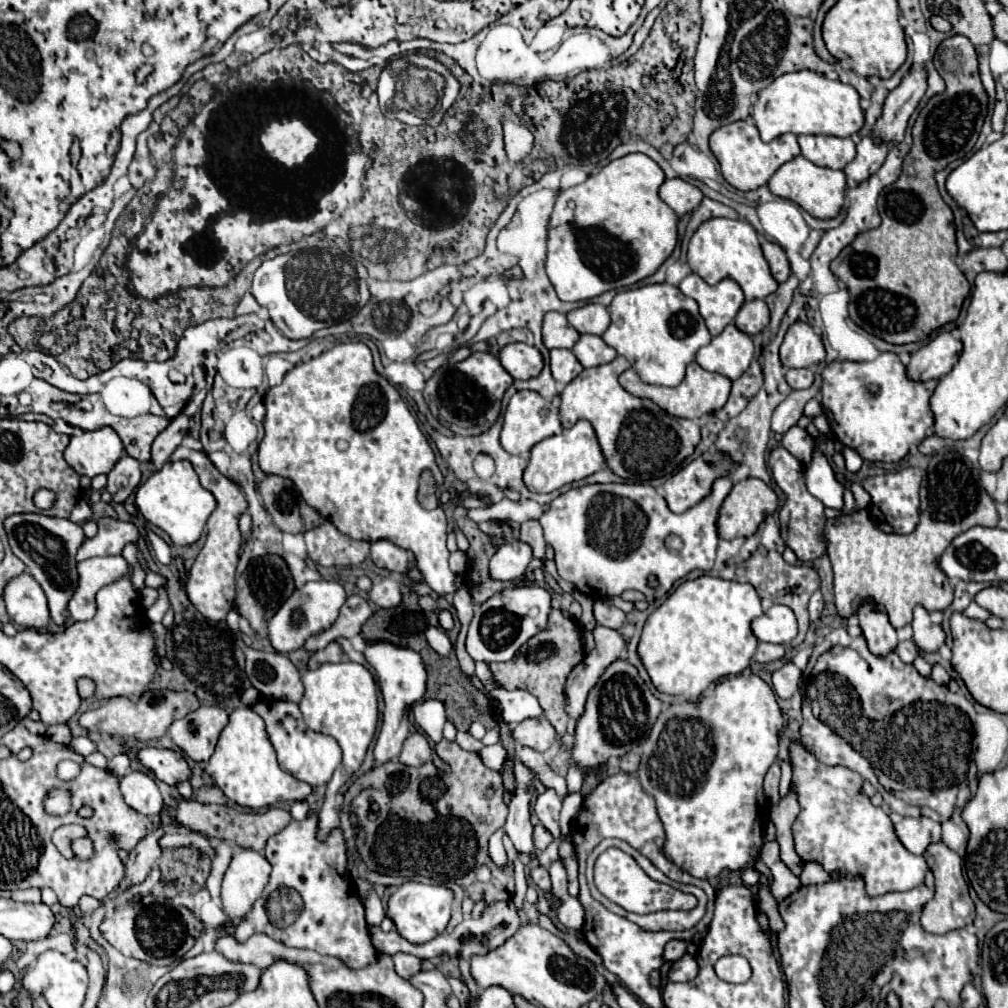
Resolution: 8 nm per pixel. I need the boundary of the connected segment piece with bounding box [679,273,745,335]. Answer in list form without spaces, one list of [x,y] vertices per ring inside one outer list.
[[[691,273],[681,281],[679,289],[699,303],[699,313],[711,335],[719,335],[735,319],[745,301],[741,287],[733,279],[721,279],[709,285],[699,275]]]

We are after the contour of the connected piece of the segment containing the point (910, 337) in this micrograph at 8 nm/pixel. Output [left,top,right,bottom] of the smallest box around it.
[831,35,987,345]

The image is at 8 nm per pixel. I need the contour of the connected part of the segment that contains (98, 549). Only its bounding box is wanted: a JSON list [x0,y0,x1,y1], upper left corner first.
[76,517,139,562]

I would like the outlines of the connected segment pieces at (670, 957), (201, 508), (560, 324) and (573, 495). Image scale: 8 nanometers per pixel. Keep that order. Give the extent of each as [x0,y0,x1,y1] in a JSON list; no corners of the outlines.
[[663,941,687,961],[137,461,215,545],[543,311,579,349],[539,477,733,605]]

